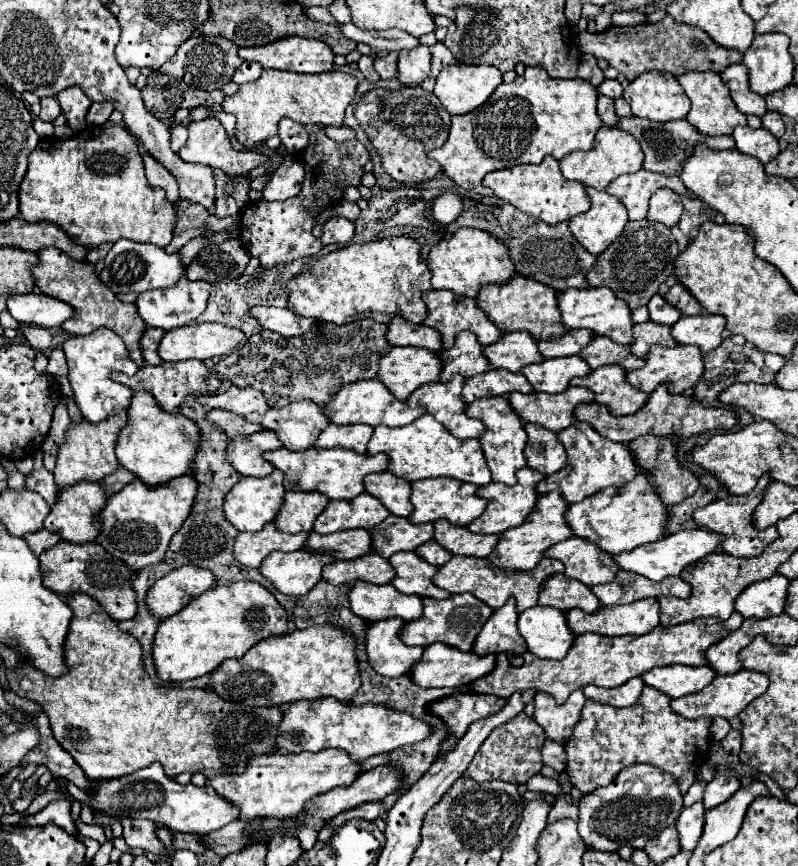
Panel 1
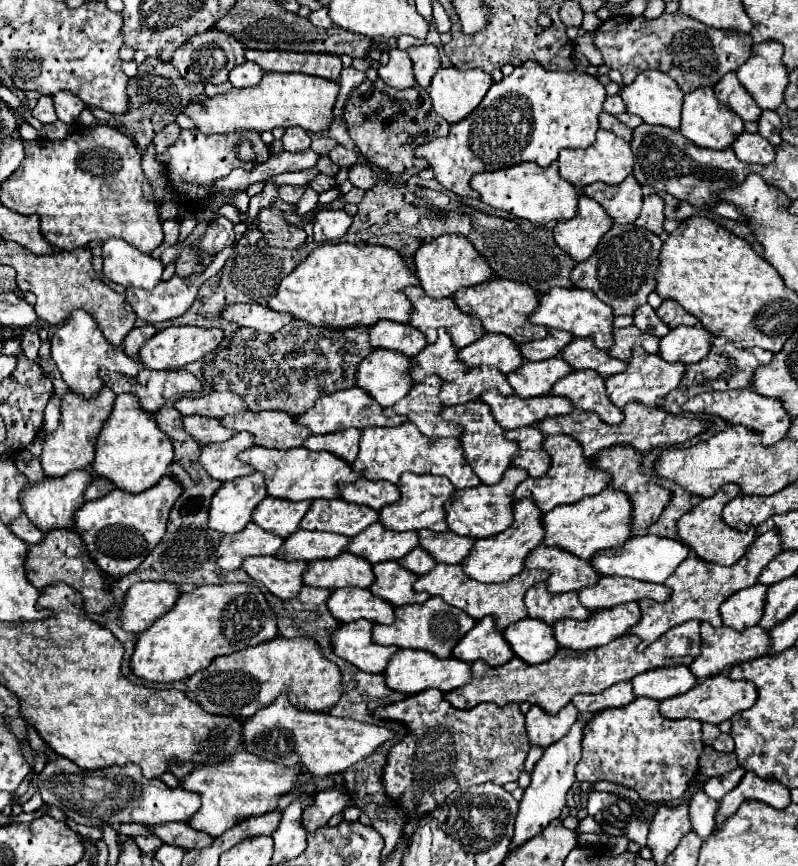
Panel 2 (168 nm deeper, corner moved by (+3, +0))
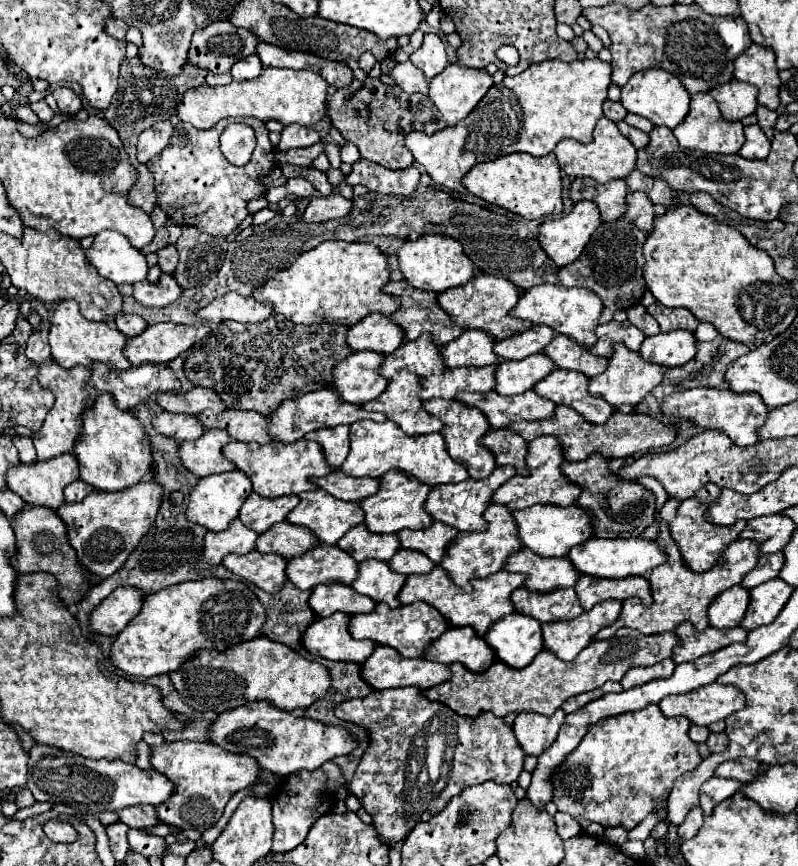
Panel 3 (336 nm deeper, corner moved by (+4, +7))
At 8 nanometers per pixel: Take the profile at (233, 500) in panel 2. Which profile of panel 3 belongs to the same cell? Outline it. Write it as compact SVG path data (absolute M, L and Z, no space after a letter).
M233 469L229 473L201 477L191 491L189 505L187 505L187 511L185 511L187 519L191 523L203 525L207 531L223 531L223 529L227 529L229 521L233 521L237 517L239 507L243 505L243 501L247 499L247 495L251 491L253 491L251 481L247 481L247 477L237 469Z

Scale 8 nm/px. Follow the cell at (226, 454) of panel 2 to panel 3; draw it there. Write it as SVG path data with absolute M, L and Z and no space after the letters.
M207 429L203 437L195 441L183 441L179 443L179 459L183 467L187 467L197 477L213 475L213 473L225 473L235 469L231 461L227 461L221 453L223 445L229 443L231 437L223 429Z

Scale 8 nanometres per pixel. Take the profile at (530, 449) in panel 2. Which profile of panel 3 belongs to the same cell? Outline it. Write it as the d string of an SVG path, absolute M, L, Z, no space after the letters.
M491 429L487 435L483 435L481 445L491 449L497 465L513 465L519 475L527 473L525 465L527 441L517 433L509 429Z

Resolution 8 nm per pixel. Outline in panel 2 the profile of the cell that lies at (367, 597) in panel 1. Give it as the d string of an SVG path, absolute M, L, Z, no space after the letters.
M340 588L328 598L328 610L340 622L354 622L368 618L378 624L392 624L396 620L392 604L384 604L378 596L362 588Z

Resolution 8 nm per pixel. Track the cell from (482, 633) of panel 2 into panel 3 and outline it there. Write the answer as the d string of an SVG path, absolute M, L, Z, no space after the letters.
M467 627L447 629L443 637L435 639L427 647L427 653L423 653L423 657L443 665L459 661L471 673L483 673L495 661L493 649L487 647L483 637L477 637L475 631Z

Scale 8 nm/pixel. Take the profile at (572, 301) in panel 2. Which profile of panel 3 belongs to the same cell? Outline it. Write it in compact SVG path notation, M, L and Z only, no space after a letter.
M535 285L535 289L527 289L521 293L519 303L511 311L511 315L519 319L527 319L533 325L547 325L553 331L577 341L579 345L591 347L597 341L593 329L599 325L601 309L603 309L601 299L589 289L579 289L579 287L567 289L561 285Z

